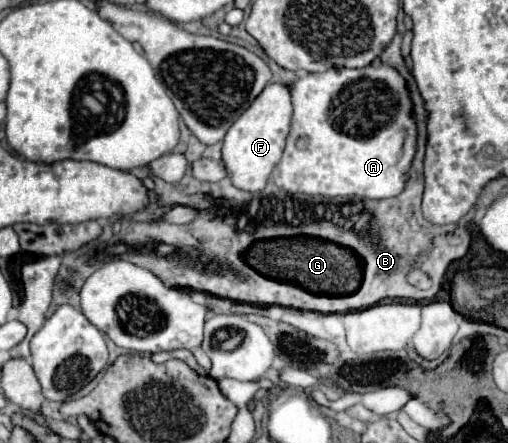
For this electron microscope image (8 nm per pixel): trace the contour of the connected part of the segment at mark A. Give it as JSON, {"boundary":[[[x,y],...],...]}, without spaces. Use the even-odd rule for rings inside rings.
{"boundary":[[[367,65],[363,69],[331,69],[325,73],[307,73],[303,77],[299,77],[293,85],[291,85],[291,97],[293,97],[293,119],[291,119],[291,131],[287,135],[287,145],[283,151],[281,161],[275,165],[271,179],[285,191],[289,193],[305,193],[305,195],[325,195],[325,197],[361,197],[361,199],[385,199],[385,197],[395,197],[397,193],[401,193],[403,185],[405,185],[405,177],[411,165],[413,157],[413,139],[415,139],[415,121],[411,115],[411,99],[409,99],[409,91],[405,87],[403,77],[387,65]]]}

